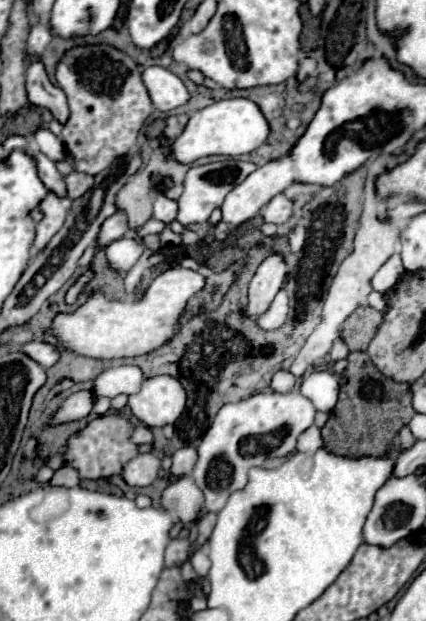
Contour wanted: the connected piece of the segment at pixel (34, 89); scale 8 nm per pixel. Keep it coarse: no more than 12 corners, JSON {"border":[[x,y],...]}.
{"border":[[42,63],[26,69],[26,91],[32,105],[52,111],[66,125],[66,93],[54,87]]}

